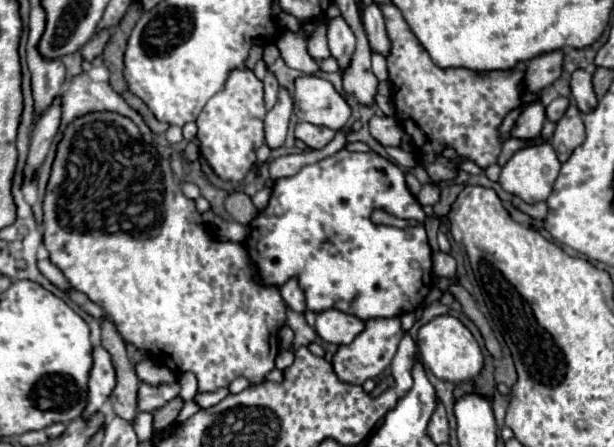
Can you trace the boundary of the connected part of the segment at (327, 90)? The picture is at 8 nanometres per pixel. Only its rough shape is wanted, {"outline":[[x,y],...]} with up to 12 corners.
{"outline":[[294,80],[300,122],[340,130],[350,106],[332,82]]}

